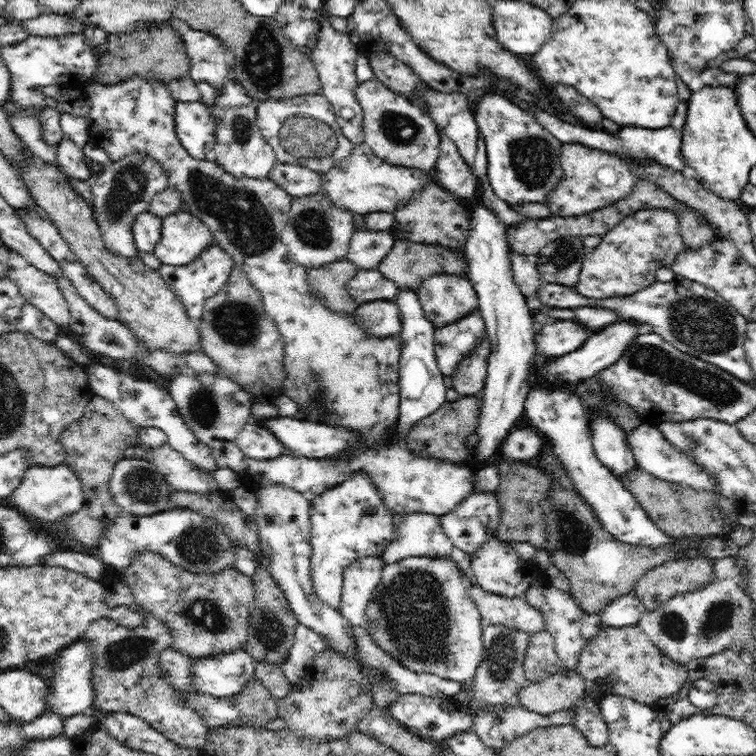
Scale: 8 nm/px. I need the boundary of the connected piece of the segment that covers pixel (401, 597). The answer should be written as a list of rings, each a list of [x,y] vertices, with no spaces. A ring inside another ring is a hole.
[[[413,557],[385,565],[374,598],[366,605],[368,634],[372,640],[414,672],[428,672],[456,681],[468,693],[473,686],[474,674],[481,665],[485,652],[483,623],[480,611],[467,592],[467,583],[459,566],[450,557]]]

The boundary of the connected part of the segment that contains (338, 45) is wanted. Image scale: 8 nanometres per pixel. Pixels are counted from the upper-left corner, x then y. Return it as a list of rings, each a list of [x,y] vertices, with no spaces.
[[[325,19],[319,26],[316,44],[309,54],[309,58],[317,69],[318,78],[321,80],[321,95],[332,103],[338,126],[343,135],[355,145],[364,143],[365,139],[363,110],[355,95],[359,83],[355,73],[356,55],[358,54],[362,54],[360,46],[352,43],[348,34],[338,32],[328,19]]]

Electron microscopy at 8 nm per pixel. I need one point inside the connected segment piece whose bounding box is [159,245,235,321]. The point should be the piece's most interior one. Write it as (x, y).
(193, 284)

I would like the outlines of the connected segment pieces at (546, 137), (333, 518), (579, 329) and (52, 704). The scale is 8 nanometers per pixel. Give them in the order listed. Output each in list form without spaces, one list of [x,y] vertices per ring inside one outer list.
[[[487,89],[474,110],[479,133],[484,138],[488,180],[494,194],[510,207],[526,203],[546,203],[550,192],[562,178],[562,143],[548,132],[524,104]]]
[[[358,471],[350,475],[344,483],[340,483],[330,491],[320,496],[311,497],[311,547],[310,576],[314,593],[318,600],[325,602],[329,607],[339,610],[342,594],[342,578],[344,568],[351,561],[364,557],[380,557],[386,550],[386,545],[392,540],[393,524],[391,514],[383,506],[383,499],[379,491],[370,483],[370,475]]]
[[[557,320],[536,332],[535,347],[538,360],[562,357],[581,348],[592,335],[592,329],[574,320]]]
[[[81,638],[58,652],[54,660],[54,680],[51,681],[46,712],[54,712],[60,719],[66,720],[70,716],[90,713],[93,709],[96,694],[90,679],[94,666],[90,648],[90,641]]]

